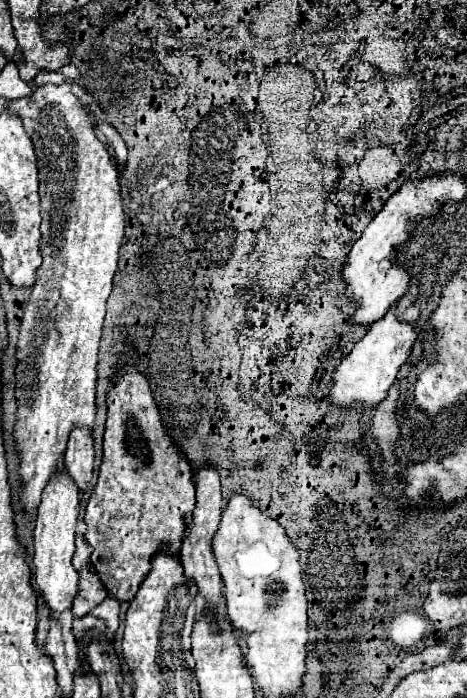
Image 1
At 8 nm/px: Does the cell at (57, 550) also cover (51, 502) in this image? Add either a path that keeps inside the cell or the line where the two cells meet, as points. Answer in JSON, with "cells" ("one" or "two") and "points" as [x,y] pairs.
{"cells":"one","points":[[53,528]]}

